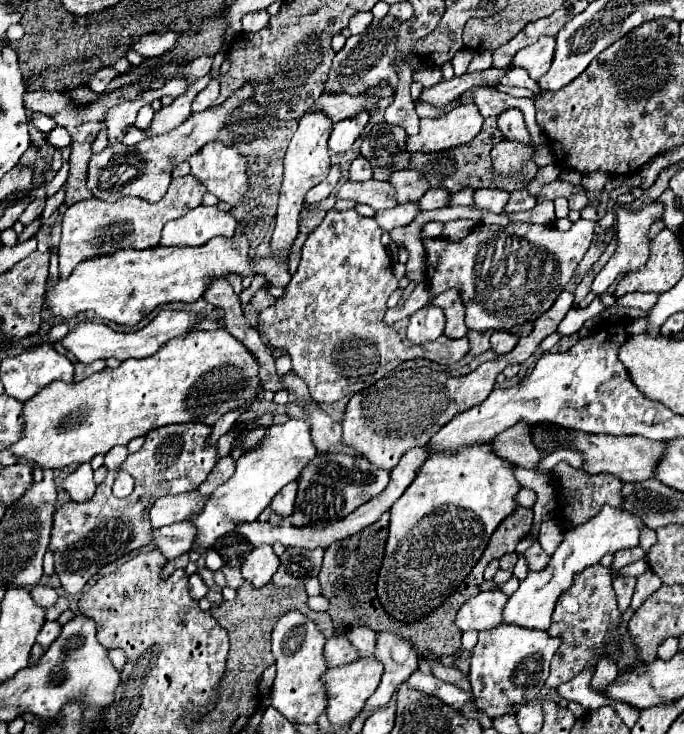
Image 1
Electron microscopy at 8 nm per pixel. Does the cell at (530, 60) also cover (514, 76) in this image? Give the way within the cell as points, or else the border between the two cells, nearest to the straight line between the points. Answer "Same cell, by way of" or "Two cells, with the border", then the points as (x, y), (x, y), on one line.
Two cells, with the border (512, 65), (518, 66), (519, 68), (524, 68), (534, 81), (538, 81)

